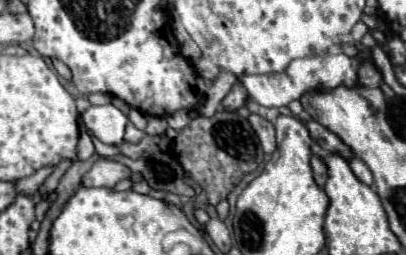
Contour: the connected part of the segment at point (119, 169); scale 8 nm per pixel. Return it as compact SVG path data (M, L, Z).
M100 157L94 161L92 169L82 177L82 185L86 187L114 187L118 181L130 177L130 169L114 159Z

